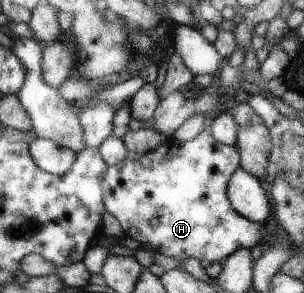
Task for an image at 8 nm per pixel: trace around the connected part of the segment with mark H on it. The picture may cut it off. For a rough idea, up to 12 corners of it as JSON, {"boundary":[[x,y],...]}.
{"boundary":[[204,129],[128,152],[104,206],[129,236],[204,265],[270,226],[228,198],[237,147]]}

